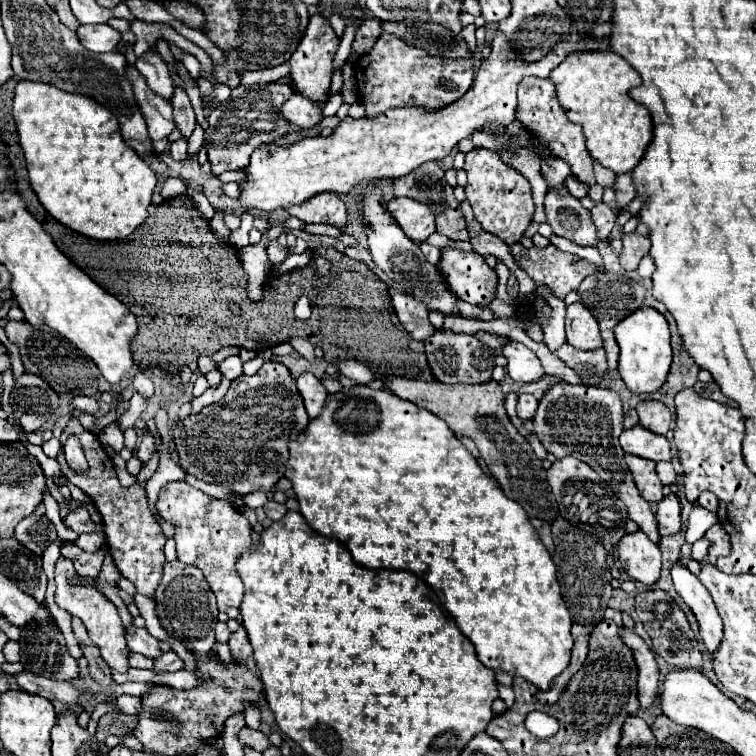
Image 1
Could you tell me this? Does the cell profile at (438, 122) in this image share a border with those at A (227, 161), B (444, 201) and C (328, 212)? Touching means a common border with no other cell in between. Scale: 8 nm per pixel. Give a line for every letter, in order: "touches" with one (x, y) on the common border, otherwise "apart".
A: touches (254, 150)
B: touches (414, 169)
C: touches (313, 196)

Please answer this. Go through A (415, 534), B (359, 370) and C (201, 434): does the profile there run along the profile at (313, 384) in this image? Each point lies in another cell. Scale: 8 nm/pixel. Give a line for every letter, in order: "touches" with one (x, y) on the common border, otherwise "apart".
A: touches (322, 409)
B: apart
C: touches (302, 398)

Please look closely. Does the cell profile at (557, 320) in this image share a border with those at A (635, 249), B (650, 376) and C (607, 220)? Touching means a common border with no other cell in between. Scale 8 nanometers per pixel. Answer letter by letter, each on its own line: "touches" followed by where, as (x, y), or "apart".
A: apart
B: apart
C: apart

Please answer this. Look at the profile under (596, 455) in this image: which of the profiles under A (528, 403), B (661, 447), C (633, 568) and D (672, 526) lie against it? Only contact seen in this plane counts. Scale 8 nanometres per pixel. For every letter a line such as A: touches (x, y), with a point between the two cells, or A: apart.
A: touches (535, 410)
B: touches (619, 442)
C: touches (648, 537)
D: touches (658, 525)

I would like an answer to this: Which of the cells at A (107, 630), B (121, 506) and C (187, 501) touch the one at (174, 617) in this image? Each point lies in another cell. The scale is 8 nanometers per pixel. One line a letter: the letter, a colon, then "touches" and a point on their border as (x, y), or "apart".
A: apart
B: touches (160, 578)
C: touches (204, 578)

